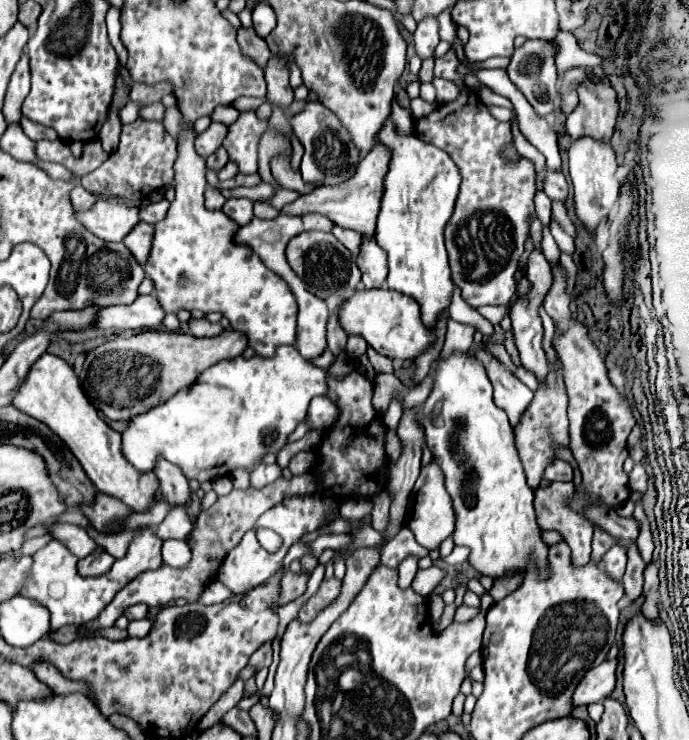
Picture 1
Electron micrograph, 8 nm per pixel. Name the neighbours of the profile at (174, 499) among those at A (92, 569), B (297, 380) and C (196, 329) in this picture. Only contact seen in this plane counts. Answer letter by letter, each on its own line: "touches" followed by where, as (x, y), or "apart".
A: apart
B: touches (172, 464)
C: apart

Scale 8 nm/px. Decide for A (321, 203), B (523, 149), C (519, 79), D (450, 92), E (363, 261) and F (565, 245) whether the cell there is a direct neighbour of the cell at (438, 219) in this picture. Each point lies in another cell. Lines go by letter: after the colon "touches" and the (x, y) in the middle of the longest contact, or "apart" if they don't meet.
A: touches (383, 184)
B: apart
C: apart
D: apart
E: touches (386, 259)
F: apart

